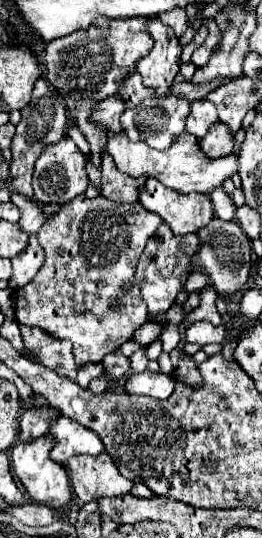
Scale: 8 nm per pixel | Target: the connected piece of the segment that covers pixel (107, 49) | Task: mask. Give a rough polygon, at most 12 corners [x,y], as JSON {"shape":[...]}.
{"shape":[[97,19],[51,41],[45,77],[101,167],[97,101],[153,47],[145,19]]}

